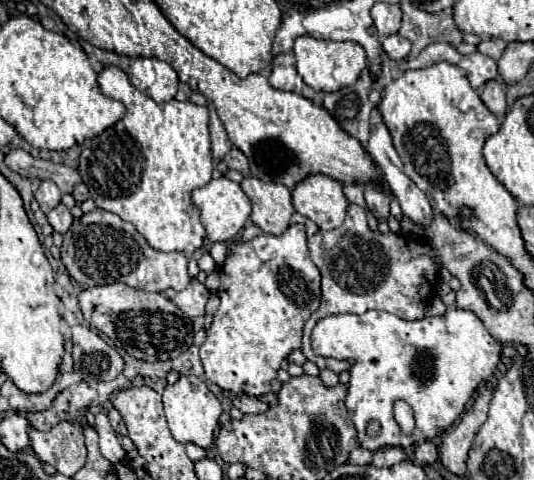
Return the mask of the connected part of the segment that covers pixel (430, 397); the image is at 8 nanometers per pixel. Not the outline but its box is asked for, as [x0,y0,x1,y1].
[311,309,501,451]

